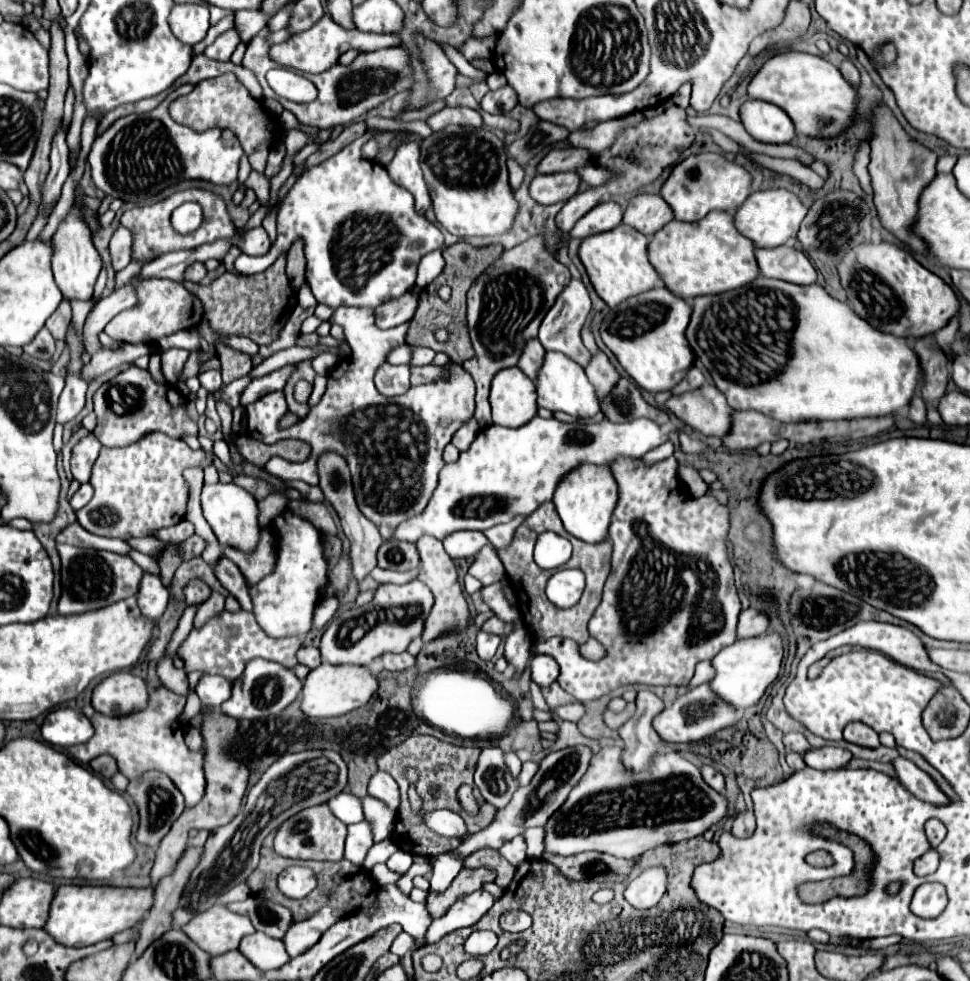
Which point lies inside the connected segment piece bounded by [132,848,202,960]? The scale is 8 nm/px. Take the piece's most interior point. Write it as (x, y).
(168, 891)

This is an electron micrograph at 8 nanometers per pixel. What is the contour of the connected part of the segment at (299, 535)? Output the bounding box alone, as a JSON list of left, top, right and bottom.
[250,510,328,638]

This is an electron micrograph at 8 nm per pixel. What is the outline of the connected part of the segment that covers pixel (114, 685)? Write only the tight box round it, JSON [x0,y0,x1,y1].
[92,672,148,716]

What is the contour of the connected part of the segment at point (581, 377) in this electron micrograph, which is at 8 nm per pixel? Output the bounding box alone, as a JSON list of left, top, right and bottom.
[536,352,600,418]

